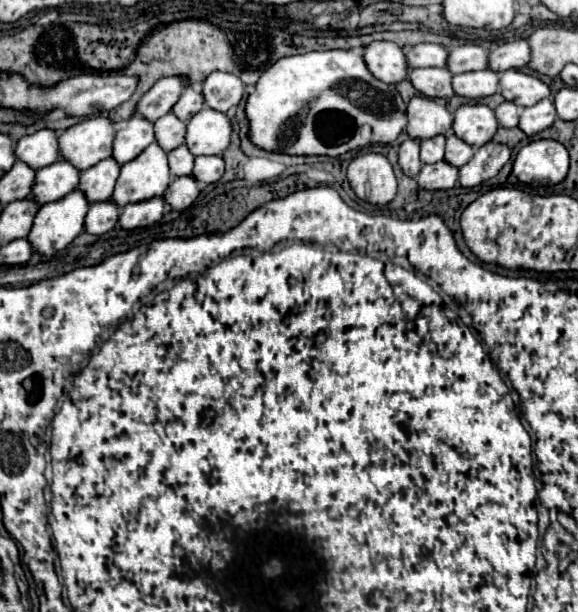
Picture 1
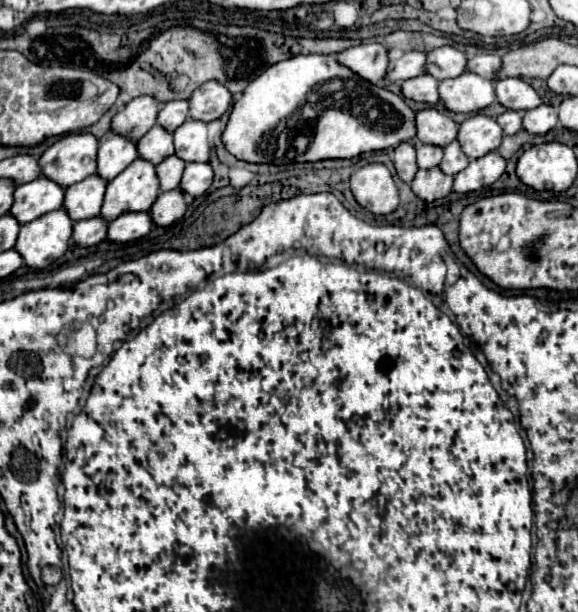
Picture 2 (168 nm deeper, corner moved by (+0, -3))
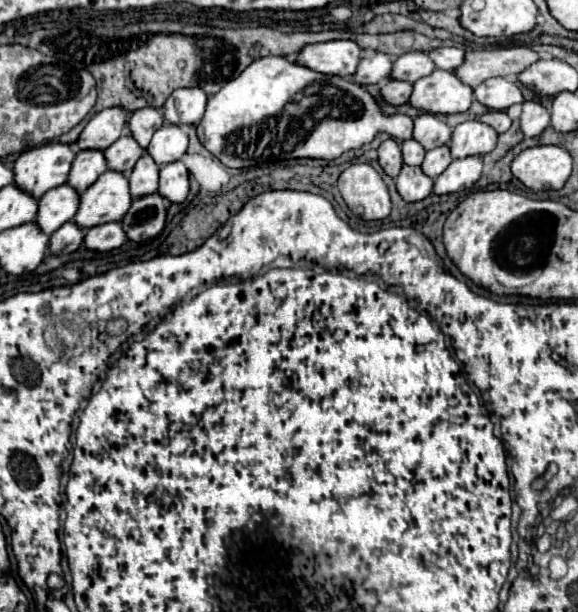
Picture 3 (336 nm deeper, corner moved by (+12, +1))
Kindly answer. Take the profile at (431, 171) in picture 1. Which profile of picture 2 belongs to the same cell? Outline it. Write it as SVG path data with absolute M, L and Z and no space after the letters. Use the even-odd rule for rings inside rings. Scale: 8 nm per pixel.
M440 168L418 170L416 178L412 180L412 192L422 200L432 202L448 196L452 192L452 182L454 178L444 174Z

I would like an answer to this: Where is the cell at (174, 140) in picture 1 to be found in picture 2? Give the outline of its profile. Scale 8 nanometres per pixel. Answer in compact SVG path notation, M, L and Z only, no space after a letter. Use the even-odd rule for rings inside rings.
M160 124L150 128L140 140L138 140L138 154L152 162L160 164L164 158L174 154L174 142L172 142L172 132L164 130Z

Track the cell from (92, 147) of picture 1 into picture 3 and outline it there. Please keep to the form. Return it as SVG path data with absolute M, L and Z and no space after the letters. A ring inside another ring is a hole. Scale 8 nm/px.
M60 142L30 148L14 162L14 182L16 186L24 186L28 194L40 198L48 190L66 184L74 156L72 146Z

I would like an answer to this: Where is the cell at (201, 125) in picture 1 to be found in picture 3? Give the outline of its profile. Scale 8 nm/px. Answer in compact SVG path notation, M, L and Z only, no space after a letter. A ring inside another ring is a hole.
M166 122L152 136L152 142L148 144L146 152L154 158L158 166L164 166L180 160L186 154L186 148L188 148L188 134L184 132L184 128Z

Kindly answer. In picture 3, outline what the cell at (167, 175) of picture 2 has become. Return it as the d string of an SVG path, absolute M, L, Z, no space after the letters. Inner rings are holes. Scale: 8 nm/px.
M142 154L138 158L138 162L132 168L132 174L128 178L130 194L134 200L142 198L144 194L154 194L158 190L158 170L160 168L148 154Z

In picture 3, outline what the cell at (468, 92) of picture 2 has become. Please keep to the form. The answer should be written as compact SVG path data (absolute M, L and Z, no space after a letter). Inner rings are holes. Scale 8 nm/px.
M434 70L414 84L408 104L430 114L458 114L472 104L472 88L462 84L456 74Z

